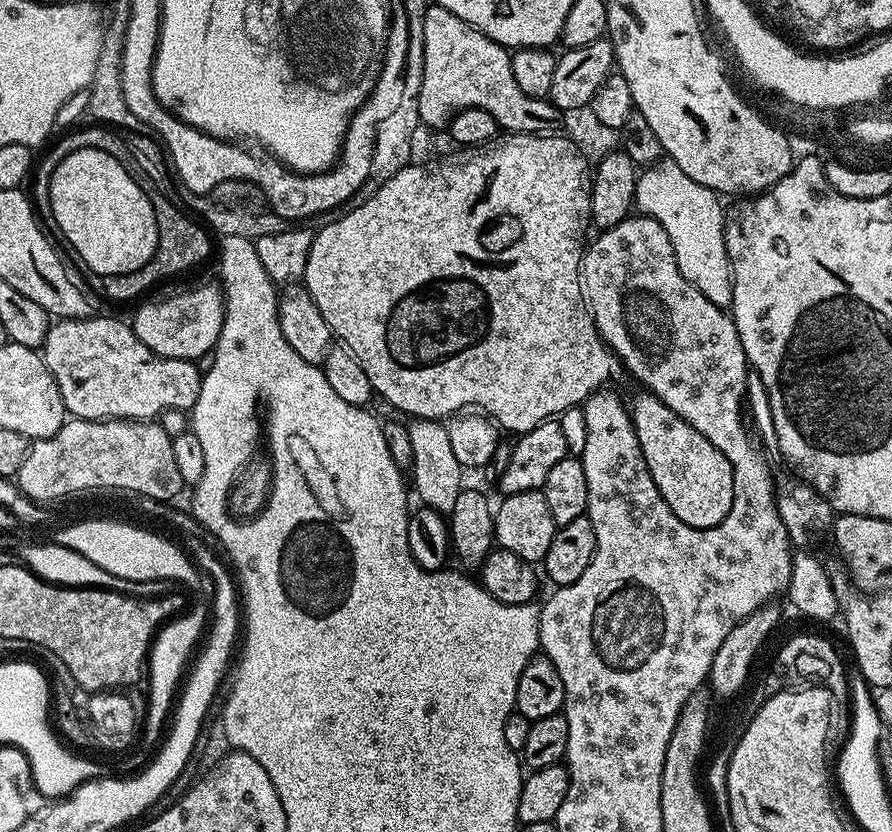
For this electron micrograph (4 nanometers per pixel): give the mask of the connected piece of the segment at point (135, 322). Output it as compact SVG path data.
M215 283L156 300L153 304L141 303L136 317L130 320L136 337L156 356L178 358L179 360L199 361L199 356L207 357L218 342L218 334L224 321L224 294Z

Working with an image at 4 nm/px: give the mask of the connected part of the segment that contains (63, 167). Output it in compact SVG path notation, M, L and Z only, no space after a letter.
M83 148L82 150L74 150L69 156L62 158L62 162L58 162L58 166L50 178L50 209L53 210L53 225L56 228L60 227L60 232L68 239L69 246L80 255L81 262L90 271L97 272L95 274L97 277L125 276L131 272L138 271L142 266L146 266L146 262L150 262L150 258L154 258L156 247L158 246L158 226L154 218L154 206L150 206L150 198L145 185L134 182L134 178L122 166L122 162L118 162L118 158L114 158L108 152L103 152L97 148Z

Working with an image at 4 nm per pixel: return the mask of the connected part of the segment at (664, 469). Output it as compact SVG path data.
M640 390L632 404L630 400L630 415L650 478L654 478L658 494L666 498L666 506L670 506L686 526L713 528L721 524L734 502L734 470L730 458L726 458L706 434L698 434L690 422L674 414L674 410L652 392Z

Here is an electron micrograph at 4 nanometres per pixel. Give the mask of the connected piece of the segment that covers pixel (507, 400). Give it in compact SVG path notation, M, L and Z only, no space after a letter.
M530 132L500 134L487 144L468 146L456 150L453 156L434 160L409 163L385 179L369 200L362 201L357 208L349 207L341 220L332 220L320 233L317 231L312 237L304 267L303 287L308 289L310 298L314 298L318 310L322 310L322 318L326 318L333 337L340 339L341 336L354 358L362 362L362 370L366 370L375 395L393 404L398 411L405 412L408 418L443 421L463 413L464 404L473 404L476 407L473 409L483 410L505 433L529 432L543 420L559 417L567 408L583 405L592 393L607 385L604 383L611 376L622 372L620 361L600 338L582 287L582 257L586 251L584 235L590 229L592 218L593 169L582 150L567 135Z

